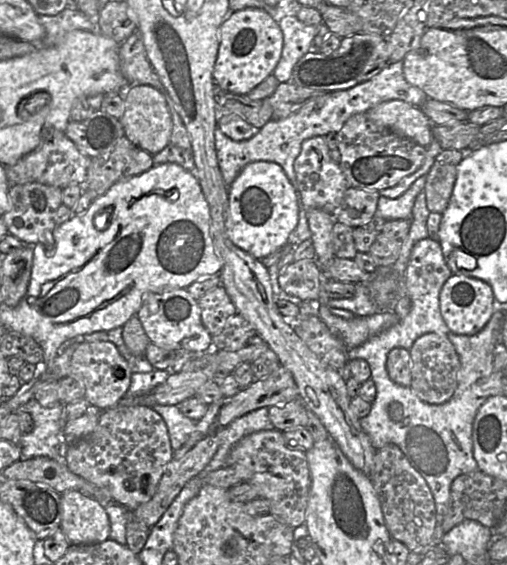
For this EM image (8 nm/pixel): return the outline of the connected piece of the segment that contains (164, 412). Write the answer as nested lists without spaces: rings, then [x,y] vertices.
[[[158,404],[153,409],[167,426],[172,450],[178,450],[195,431],[197,422],[184,416],[177,405]]]

